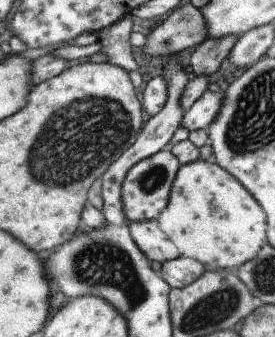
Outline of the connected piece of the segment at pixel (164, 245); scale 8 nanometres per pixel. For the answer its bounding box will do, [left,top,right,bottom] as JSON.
[128,219,181,262]

